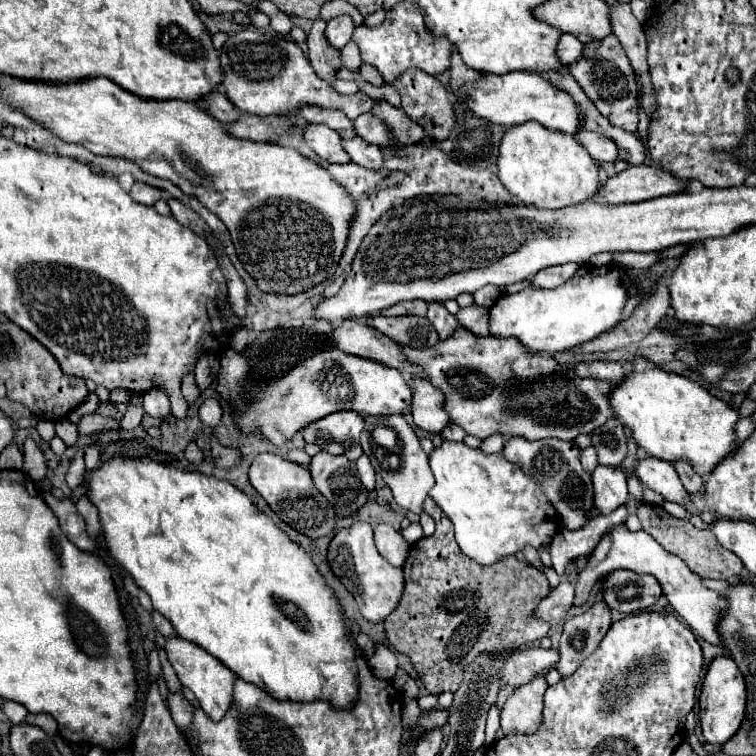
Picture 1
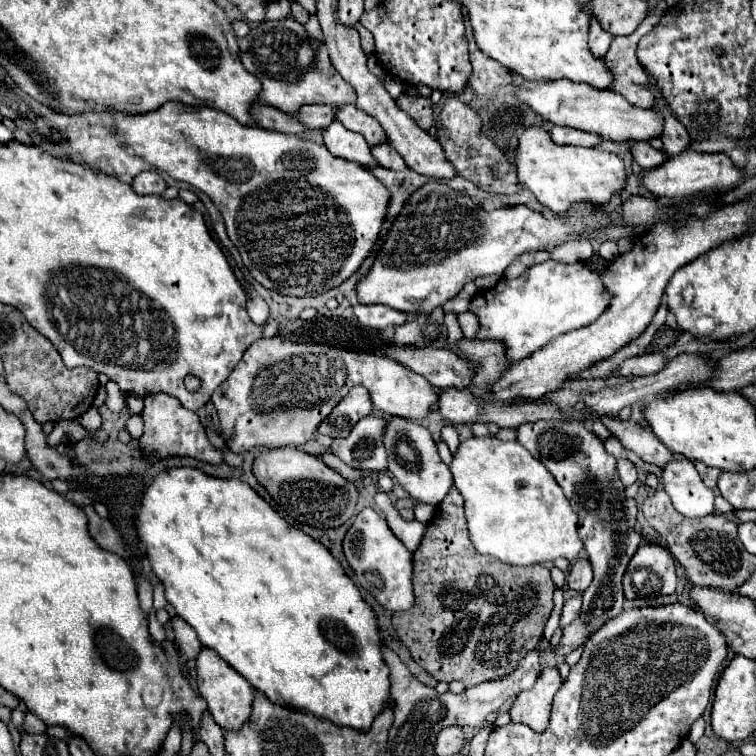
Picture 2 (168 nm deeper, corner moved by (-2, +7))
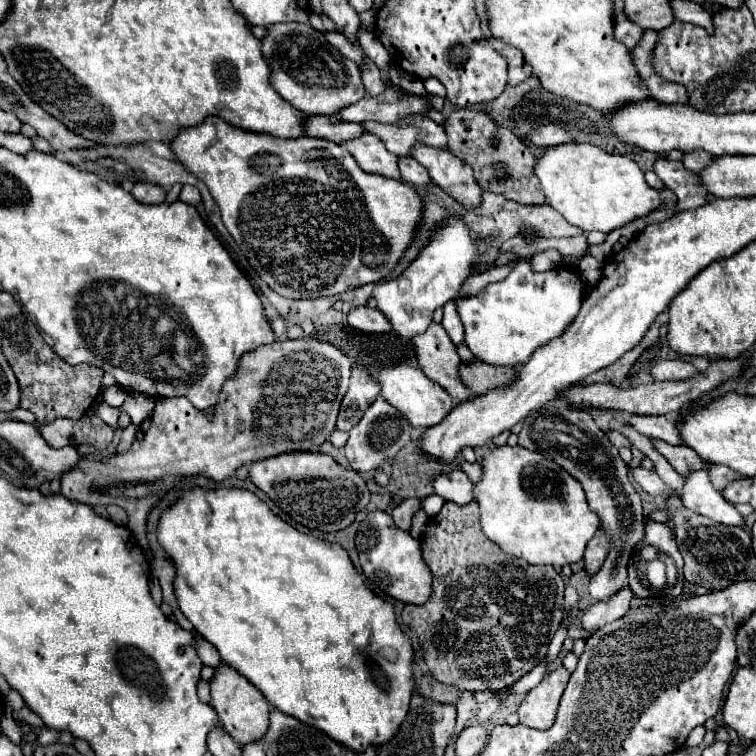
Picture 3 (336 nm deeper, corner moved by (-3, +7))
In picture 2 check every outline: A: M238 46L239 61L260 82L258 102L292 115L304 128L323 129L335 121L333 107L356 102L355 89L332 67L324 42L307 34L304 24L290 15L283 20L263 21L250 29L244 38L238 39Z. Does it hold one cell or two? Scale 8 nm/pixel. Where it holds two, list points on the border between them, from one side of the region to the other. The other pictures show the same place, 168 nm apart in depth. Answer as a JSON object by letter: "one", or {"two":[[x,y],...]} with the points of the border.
{"A":{"two":[[333,106],[330,104],[303,104],[292,115]]}}

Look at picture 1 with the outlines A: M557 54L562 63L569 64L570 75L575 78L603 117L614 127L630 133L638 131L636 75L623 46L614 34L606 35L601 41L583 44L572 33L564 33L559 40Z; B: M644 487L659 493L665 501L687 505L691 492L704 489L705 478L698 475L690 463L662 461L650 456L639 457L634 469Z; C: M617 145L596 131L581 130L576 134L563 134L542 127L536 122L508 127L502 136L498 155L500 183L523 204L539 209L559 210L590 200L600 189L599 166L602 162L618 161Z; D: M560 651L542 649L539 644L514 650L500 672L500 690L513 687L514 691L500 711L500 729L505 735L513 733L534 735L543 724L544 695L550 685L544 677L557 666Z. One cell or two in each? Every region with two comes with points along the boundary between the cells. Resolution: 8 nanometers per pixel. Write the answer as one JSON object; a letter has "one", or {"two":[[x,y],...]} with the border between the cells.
{"A":{"two":[[584,44],[581,56],[569,64]]},"B":{"two":[[672,464],[682,484],[690,492]]},"C":{"two":[[574,135],[573,138],[600,163]]},"D":{"two":[[543,674],[538,674],[514,689]]}}

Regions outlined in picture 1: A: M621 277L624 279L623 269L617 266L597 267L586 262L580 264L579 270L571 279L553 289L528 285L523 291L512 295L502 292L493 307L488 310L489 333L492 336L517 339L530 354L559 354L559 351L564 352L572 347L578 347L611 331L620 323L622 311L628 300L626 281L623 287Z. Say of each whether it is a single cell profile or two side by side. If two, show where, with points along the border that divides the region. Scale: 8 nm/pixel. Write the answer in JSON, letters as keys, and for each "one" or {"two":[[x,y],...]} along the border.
{"A":"one"}

